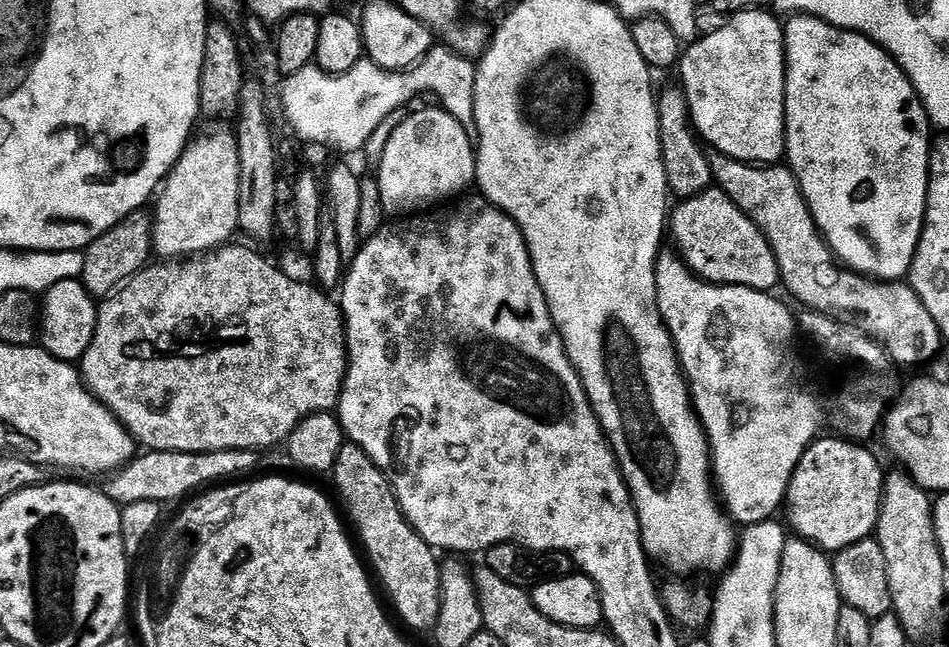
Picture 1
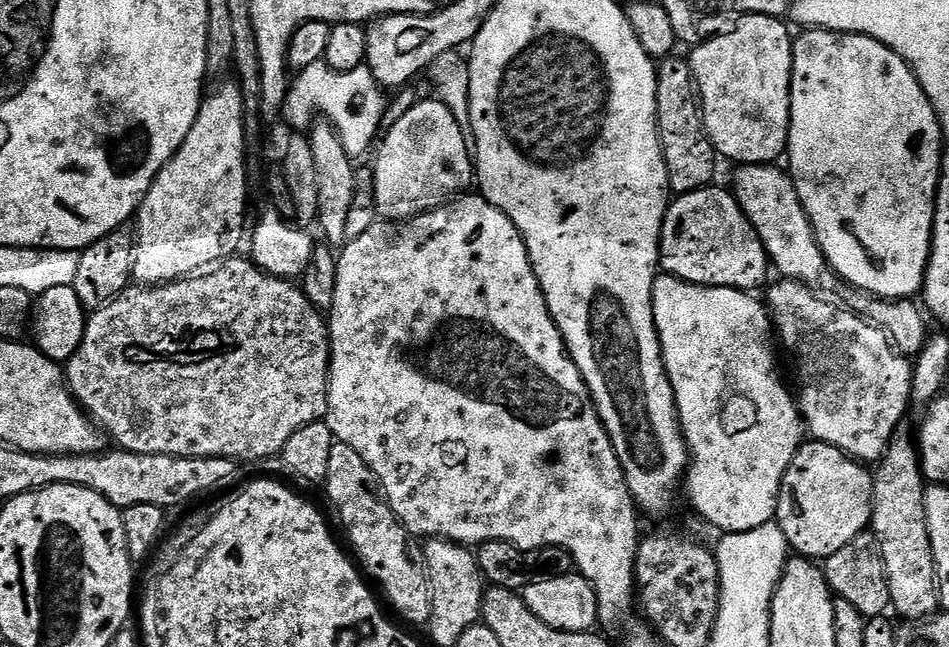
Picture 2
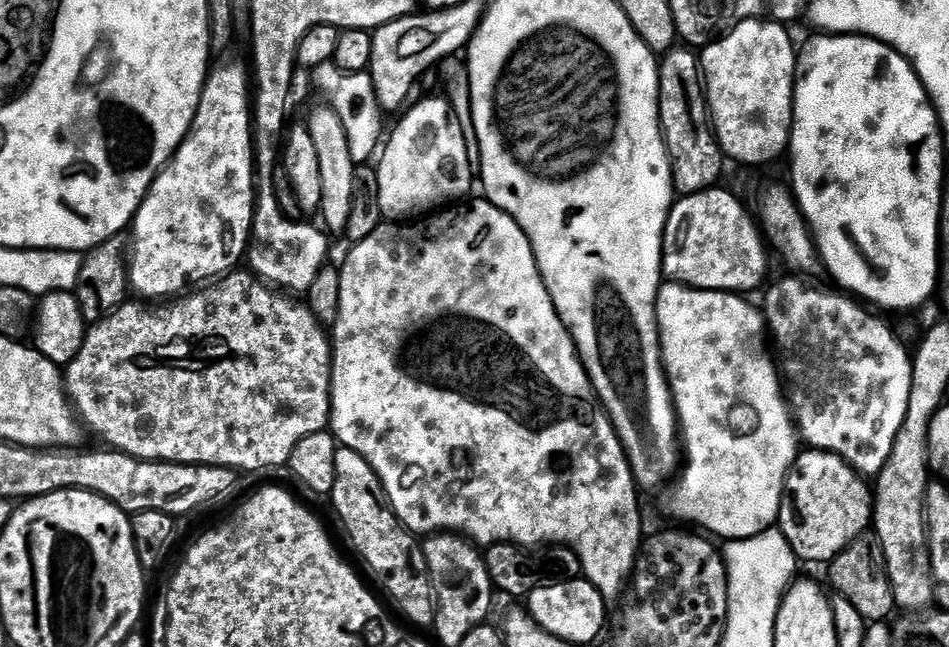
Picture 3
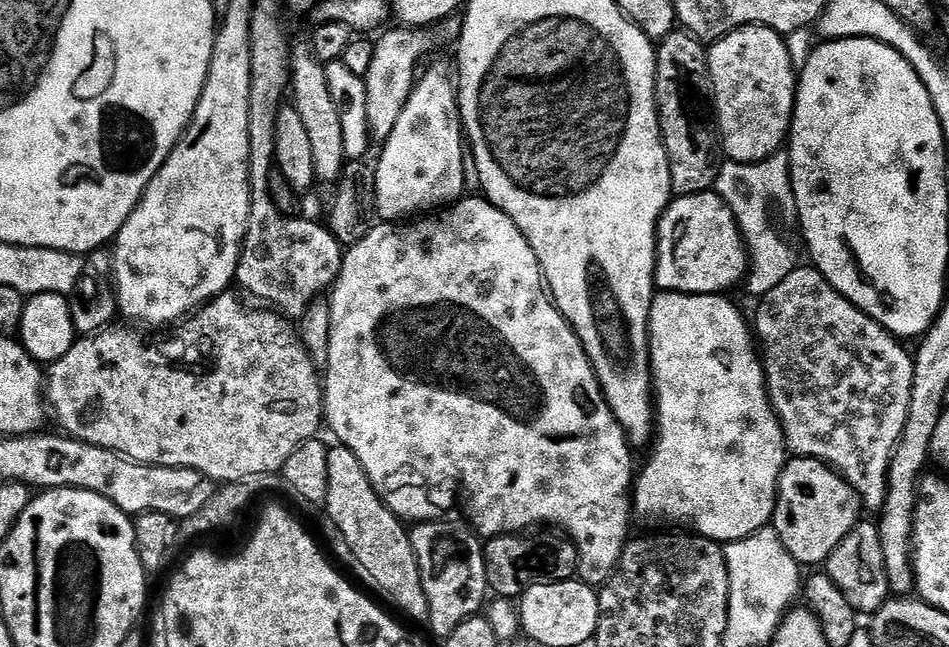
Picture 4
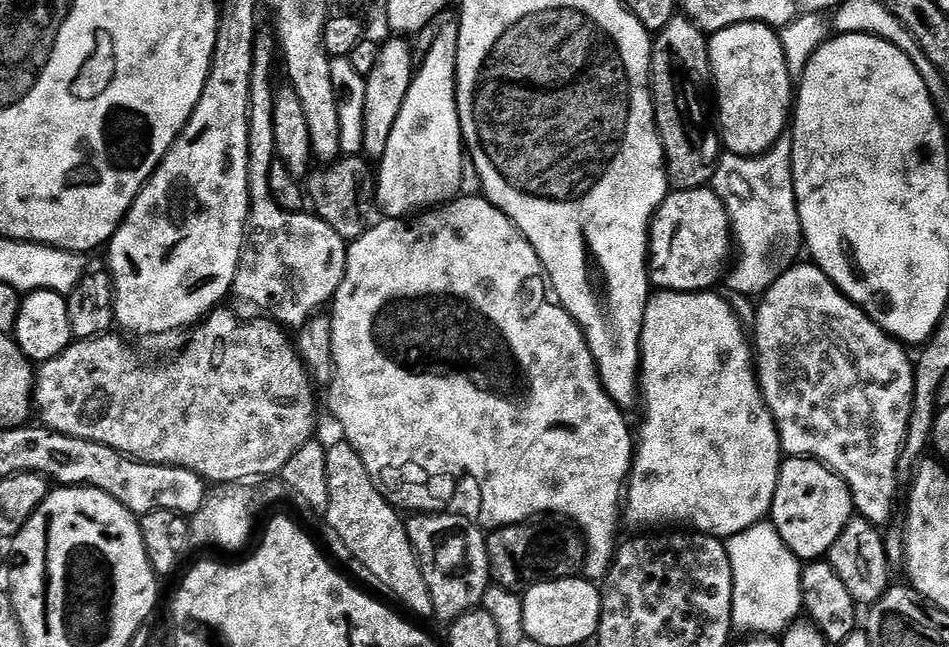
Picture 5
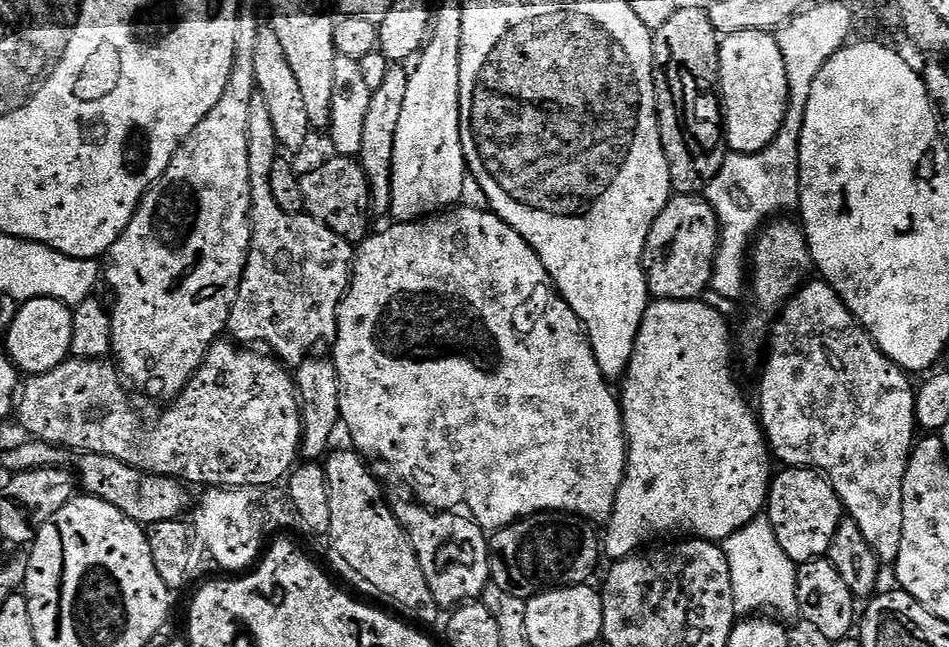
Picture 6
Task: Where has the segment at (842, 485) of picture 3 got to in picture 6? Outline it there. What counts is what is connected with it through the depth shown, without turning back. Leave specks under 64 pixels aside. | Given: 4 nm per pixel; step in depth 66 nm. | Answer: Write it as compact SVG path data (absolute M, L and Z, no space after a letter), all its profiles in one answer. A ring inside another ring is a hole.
M785 467L775 473L770 485L768 502L766 505L766 518L772 523L776 541L786 550L789 558L796 561L797 565L804 564L807 560L819 560L827 557L828 548L842 519L842 505L838 494L832 488L828 477L811 468Z

